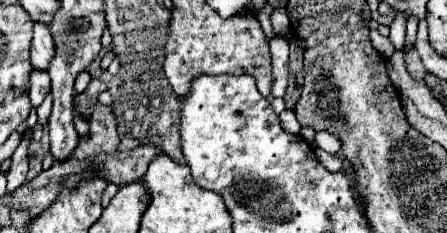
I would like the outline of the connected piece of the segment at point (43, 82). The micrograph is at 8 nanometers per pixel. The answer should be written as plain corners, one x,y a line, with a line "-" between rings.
34,68
32,74
30,74
30,100
32,100
34,108
38,108
42,104
42,100
44,100
48,90
50,90
48,72

